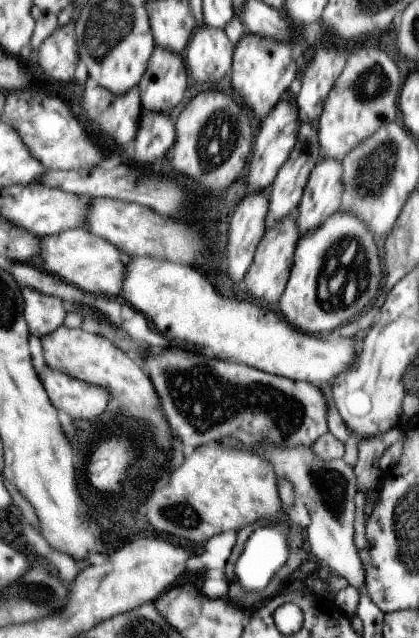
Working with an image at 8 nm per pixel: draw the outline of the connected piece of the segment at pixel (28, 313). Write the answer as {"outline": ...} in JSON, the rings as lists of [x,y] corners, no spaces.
{"outline":[[[28,286],[20,290],[23,299],[23,318],[30,334],[39,338],[62,324],[66,307],[60,298]]]}

